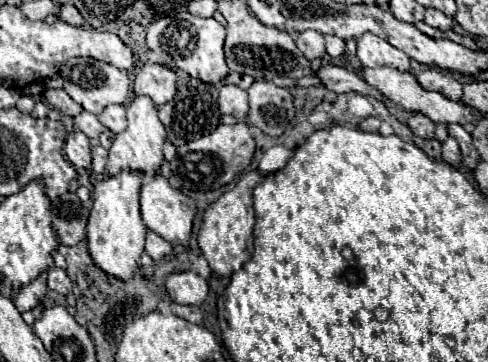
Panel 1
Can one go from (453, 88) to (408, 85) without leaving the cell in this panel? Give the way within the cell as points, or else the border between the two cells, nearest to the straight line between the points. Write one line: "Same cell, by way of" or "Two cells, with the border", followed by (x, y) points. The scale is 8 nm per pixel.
Two cells, with the border (415, 72), (416, 78), (424, 88), (441, 92), (452, 100), (461, 101)

